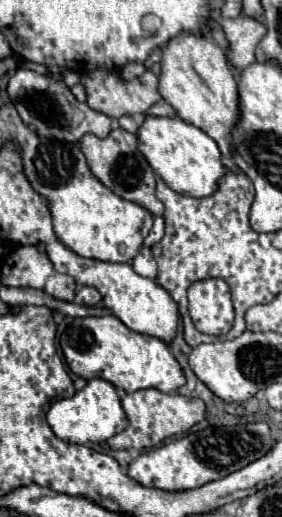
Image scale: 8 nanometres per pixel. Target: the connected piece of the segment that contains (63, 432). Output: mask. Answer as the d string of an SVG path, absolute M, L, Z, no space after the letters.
M90 379L88 385L70 399L56 401L48 411L48 423L56 437L70 443L100 443L126 429L126 413L112 383L104 379Z

